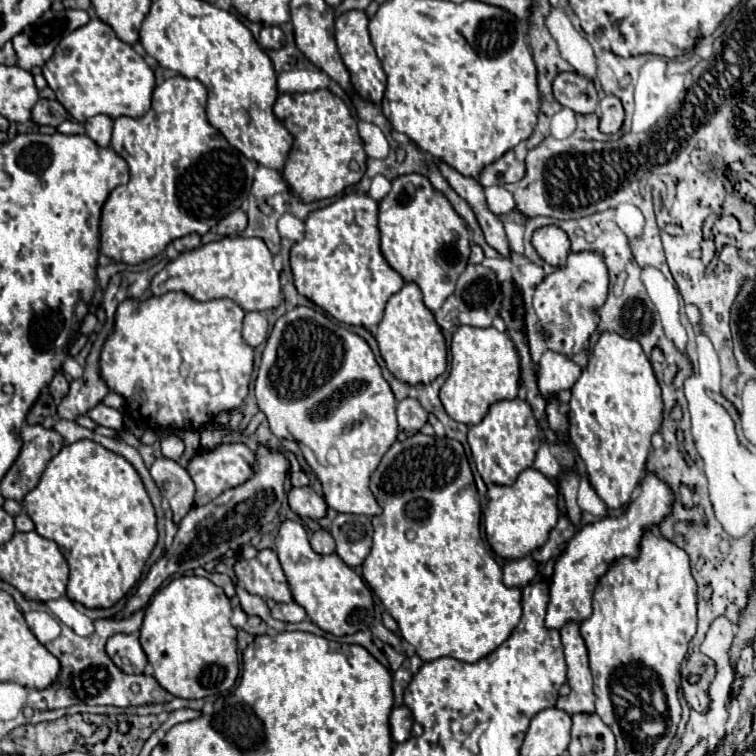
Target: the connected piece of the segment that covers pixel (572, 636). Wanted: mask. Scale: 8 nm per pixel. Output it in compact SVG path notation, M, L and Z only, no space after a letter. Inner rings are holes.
M568 622L560 628L564 656L568 664L568 684L570 694L560 698L556 708L576 714L576 712L594 712L594 692L592 692L592 674L588 668L588 650L580 636L580 622Z

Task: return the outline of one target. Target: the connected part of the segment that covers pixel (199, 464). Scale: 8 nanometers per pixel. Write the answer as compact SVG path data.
M230 442L230 444L220 444L212 450L200 448L192 460L188 462L186 470L194 480L196 494L194 494L194 506L202 506L212 502L216 496L220 496L224 490L234 488L244 484L252 476L252 462L254 462L254 452L244 446L242 442Z

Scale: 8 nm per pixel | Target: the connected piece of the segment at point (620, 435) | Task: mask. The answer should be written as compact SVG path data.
M602 332L582 376L572 386L572 400L570 400L570 440L580 454L588 480L596 494L604 500L604 504L612 510L624 508L634 488L638 486L640 478L646 474L646 456L650 450L650 436L660 430L662 422L662 398L660 386L652 372L650 360L646 358L642 346L636 340L622 338L616 332Z

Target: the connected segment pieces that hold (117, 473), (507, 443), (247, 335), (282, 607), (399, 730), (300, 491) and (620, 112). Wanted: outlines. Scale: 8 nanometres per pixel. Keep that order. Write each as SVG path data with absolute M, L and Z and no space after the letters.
M80 440L80 442L74 442L74 444L68 444L64 446L46 466L38 486L34 490L30 490L24 500L22 500L28 516L32 518L32 522L36 524L36 532L48 540L54 540L58 546L60 546L60 552L64 554L64 558L68 560L70 564L70 580L68 580L68 586L66 586L66 596L72 600L72 602L78 602L86 608L112 608L112 604L116 604L120 598L124 598L124 594L138 582L140 574L142 574L142 568L156 544L156 538L158 538L158 532L156 532L156 516L154 516L154 508L152 508L152 502L146 494L146 488L138 476L138 472L132 468L132 464L128 460L124 460L122 456L106 450L104 446L92 442L92 440Z
M514 398L492 404L486 418L468 430L468 444L480 476L486 478L488 472L488 478L494 484L514 484L516 476L532 466L536 450L542 444L540 434L540 426L536 424L534 412L526 400Z
M246 312L242 338L252 348L256 348L262 342L266 342L266 338L268 338L268 322L260 312Z
M276 604L272 608L272 616L276 620L282 620L282 622L302 622L302 620L306 620L306 612L298 604Z
M396 706L390 714L390 730L392 730L392 738L394 742L404 742L406 738L410 738L410 728L412 728L412 712L408 706Z
M292 488L288 492L288 504L292 508L292 512L296 512L298 516L308 516L308 518L324 518L328 504L324 504L324 496L320 496L318 492L314 492L312 488Z
M604 96L600 100L600 132L616 134L624 122L624 108L616 96Z

